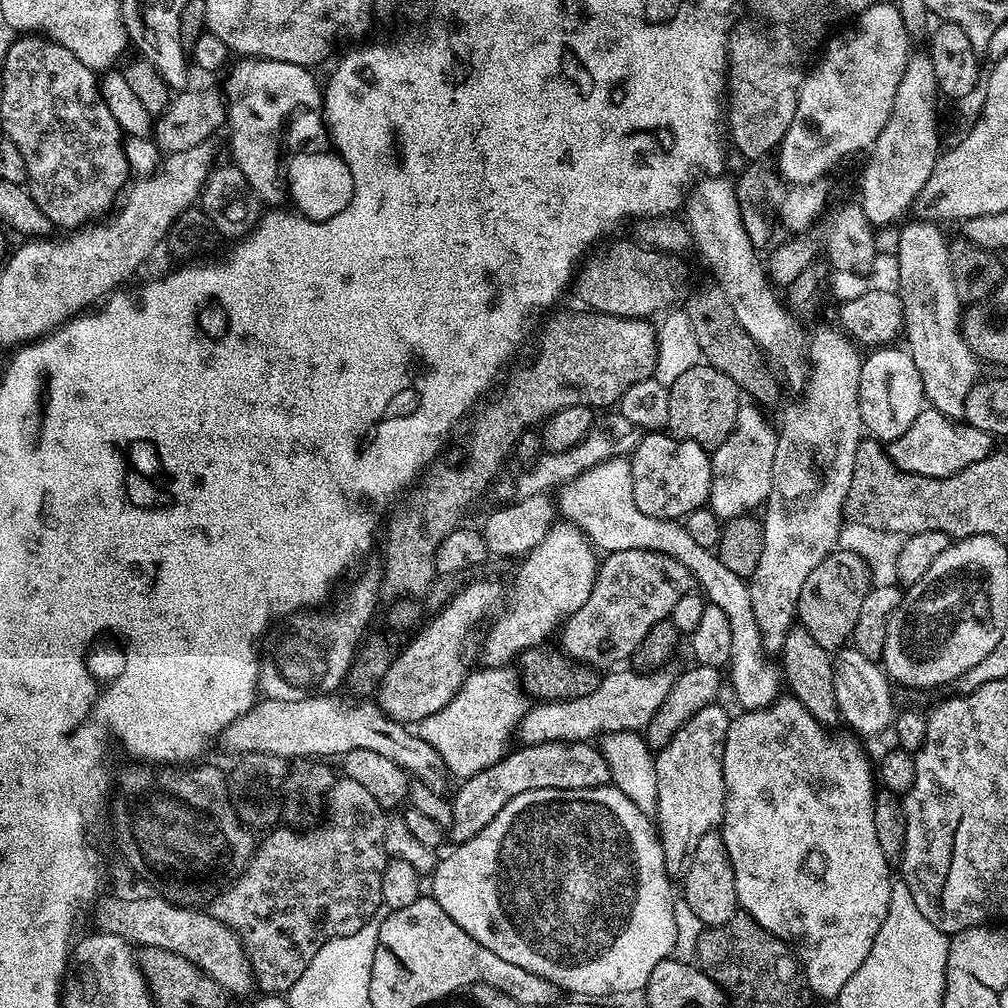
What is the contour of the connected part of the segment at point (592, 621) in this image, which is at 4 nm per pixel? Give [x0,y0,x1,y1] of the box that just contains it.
[559,550,694,670]

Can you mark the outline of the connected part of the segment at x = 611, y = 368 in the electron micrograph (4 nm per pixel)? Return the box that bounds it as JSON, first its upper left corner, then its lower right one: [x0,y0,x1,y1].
[539,310,658,410]

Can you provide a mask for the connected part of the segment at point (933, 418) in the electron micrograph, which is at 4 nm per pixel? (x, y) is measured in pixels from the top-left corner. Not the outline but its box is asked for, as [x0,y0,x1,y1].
[890,406,994,478]

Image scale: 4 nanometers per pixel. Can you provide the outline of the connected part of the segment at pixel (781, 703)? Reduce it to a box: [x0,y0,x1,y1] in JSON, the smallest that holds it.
[722,694,894,1002]

